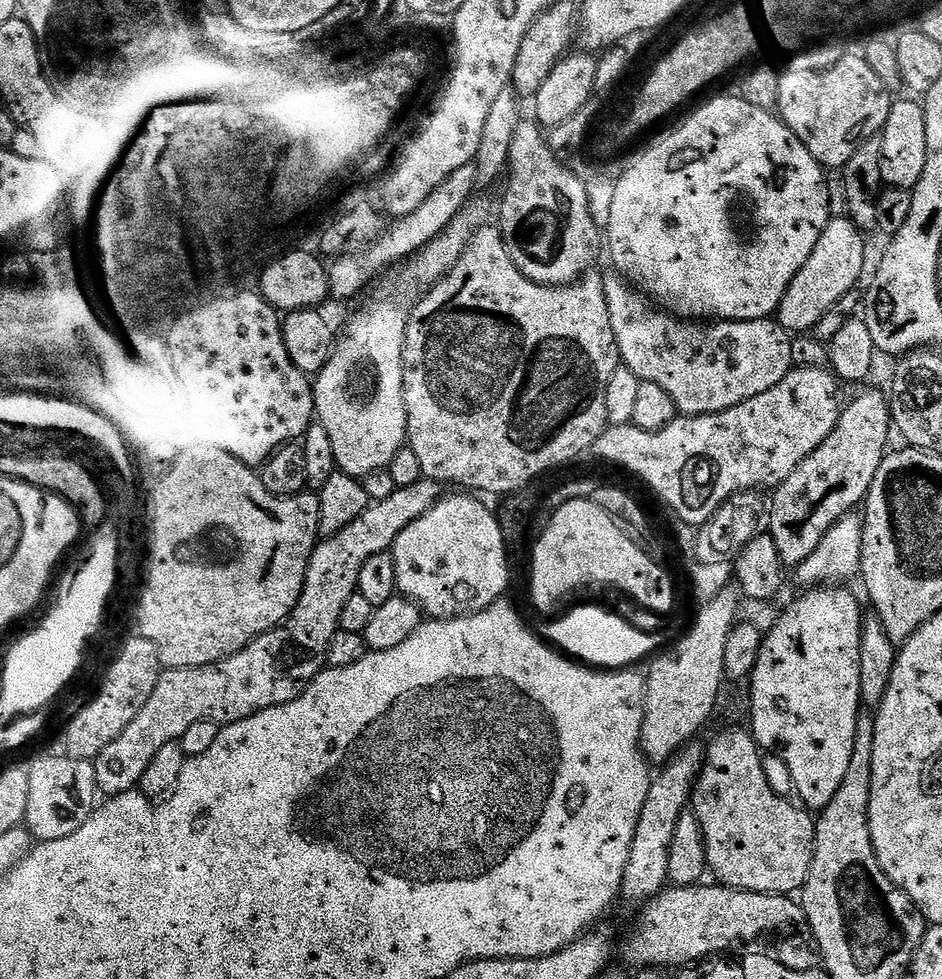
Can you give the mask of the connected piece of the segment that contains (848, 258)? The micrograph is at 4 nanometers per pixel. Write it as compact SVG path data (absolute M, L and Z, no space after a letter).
M829 219L826 230L822 230L822 238L818 238L818 246L814 246L814 254L810 254L806 266L802 266L802 270L790 282L780 303L778 323L788 333L811 333L822 314L837 307L841 303L839 300L859 282L864 272L864 240L865 233L851 220Z

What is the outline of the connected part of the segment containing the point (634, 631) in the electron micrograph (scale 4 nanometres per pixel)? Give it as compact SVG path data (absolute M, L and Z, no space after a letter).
M589 574L584 582L578 582L578 598L568 600L558 621L558 628L564 631L558 648L561 653L597 669L624 670L635 665L632 664L635 660L648 655L651 657L679 640L689 624L690 612L688 616L683 603L677 608L650 610L635 594L628 594L626 590L620 592L600 576Z

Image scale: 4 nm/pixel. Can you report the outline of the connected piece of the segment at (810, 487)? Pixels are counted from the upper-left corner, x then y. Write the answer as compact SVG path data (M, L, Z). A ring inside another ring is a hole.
M864 392L843 405L836 429L774 489L772 529L770 535L780 549L785 565L799 566L806 562L826 537L830 525L863 505L874 474L889 451L888 435L893 435L892 406L887 395Z

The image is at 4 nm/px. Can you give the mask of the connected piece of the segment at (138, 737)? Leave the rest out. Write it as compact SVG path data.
M427 478L414 482L414 486L392 490L381 504L373 503L362 515L354 518L350 526L317 543L312 551L312 557L308 559L304 593L292 613L288 615L288 619L280 627L273 628L271 632L250 641L241 652L229 656L227 660L215 666L170 668L161 671L160 681L154 686L154 694L150 694L146 706L142 706L134 722L130 722L130 726L126 726L126 730L122 730L122 734L118 734L118 738L114 738L114 742L110 742L110 746L106 746L102 754L96 756L94 763L97 789L108 798L133 791L139 785L150 762L153 762L154 756L158 754L158 750L167 743L177 743L180 737L186 734L186 730L190 730L190 726L198 722L209 720L217 726L227 726L236 724L239 720L249 720L251 716L267 708L275 708L278 704L289 704L291 700L297 700L305 688L312 683L314 677L325 667L328 647L340 626L342 606L346 606L348 599L357 595L356 583L362 566L366 566L366 562L373 554L389 551L398 534L402 534L402 530L406 530L410 522L422 518L422 514L426 514L426 510L430 510L440 499L442 499L441 485Z

